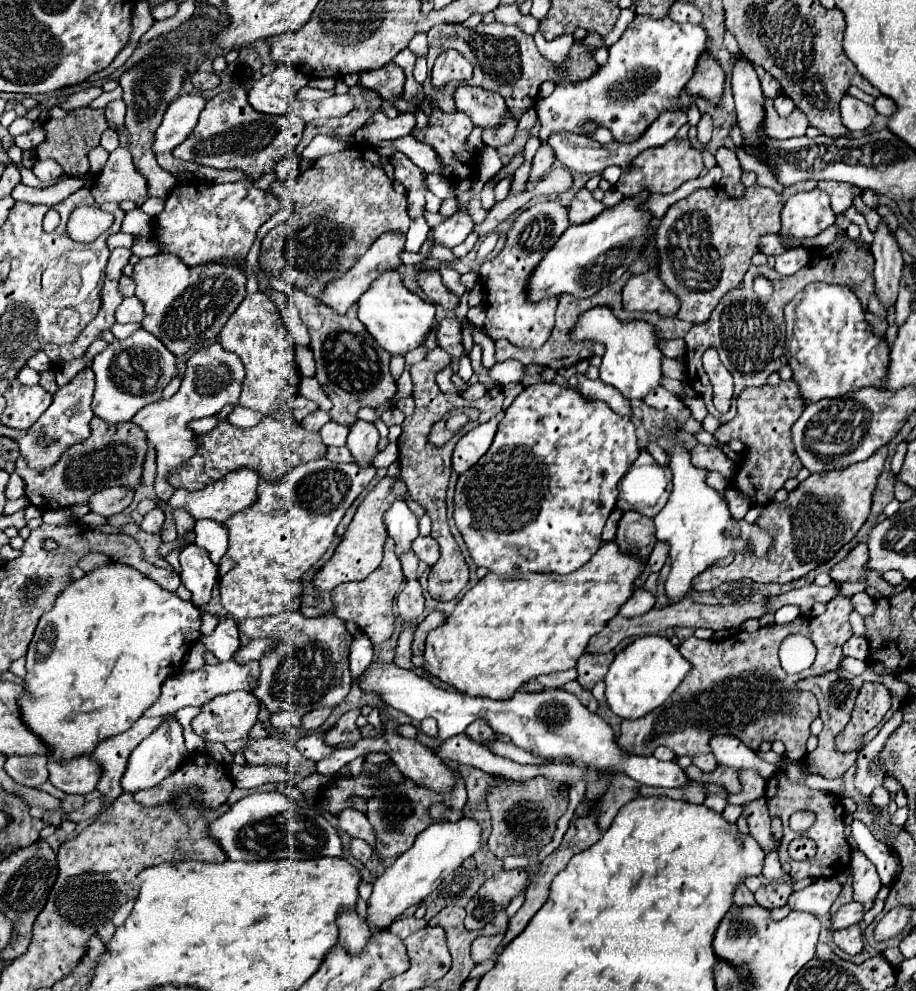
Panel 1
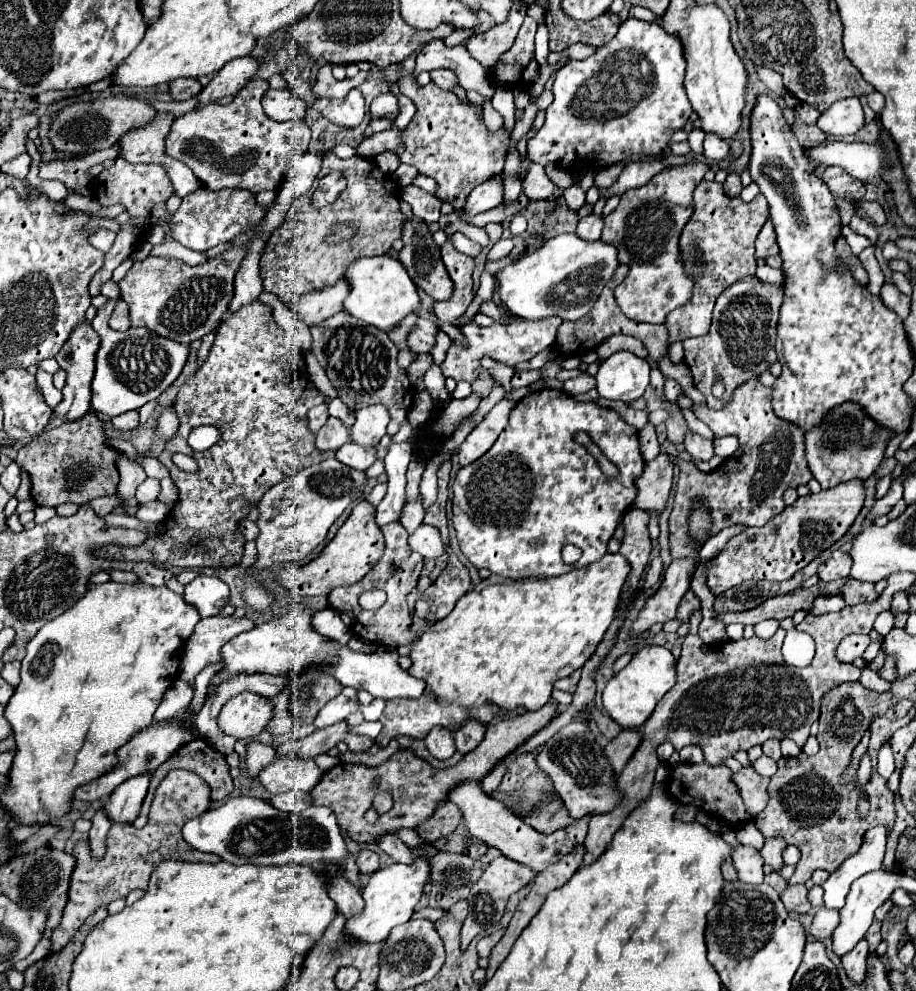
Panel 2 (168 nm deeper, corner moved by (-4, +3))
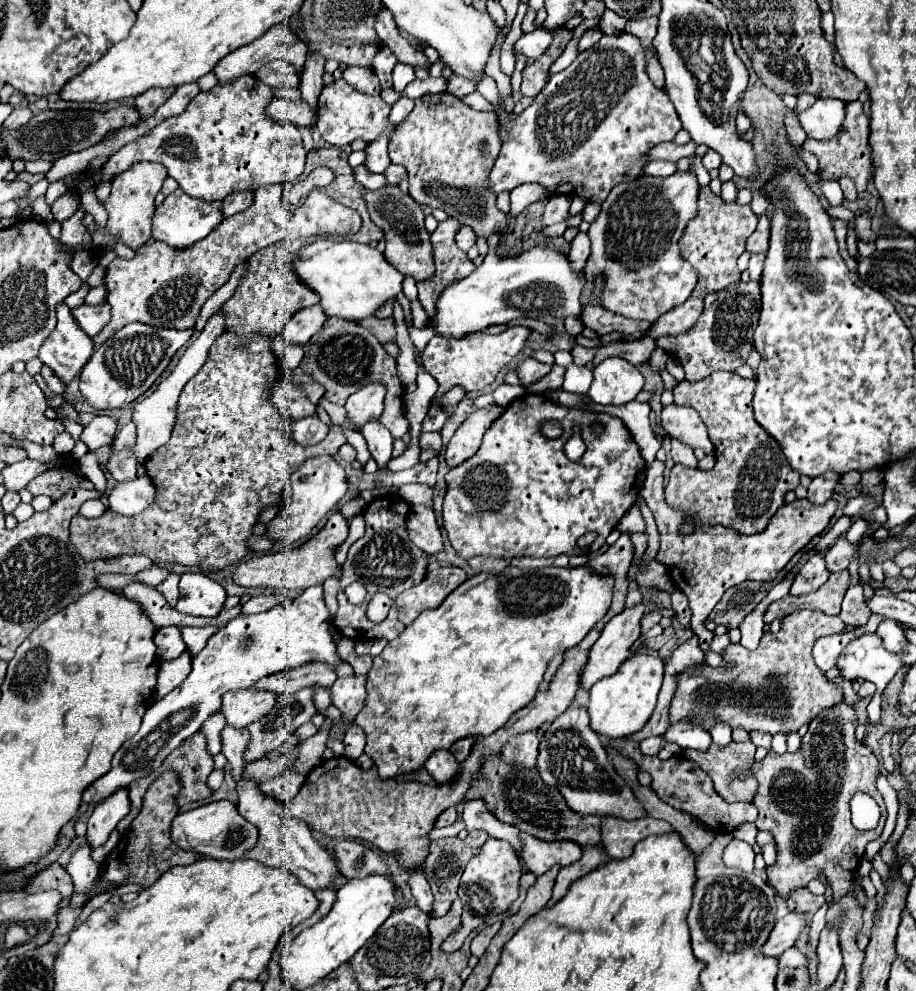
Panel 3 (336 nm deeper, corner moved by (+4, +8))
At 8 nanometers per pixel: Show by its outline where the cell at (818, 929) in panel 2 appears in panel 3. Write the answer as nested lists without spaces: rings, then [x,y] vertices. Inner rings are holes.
[[[796,912],[786,914],[784,918],[776,920],[774,930],[770,932],[768,942],[764,944],[764,954],[766,956],[780,956],[786,948],[794,946],[796,938],[800,936],[800,932],[808,926],[806,916],[800,916]]]

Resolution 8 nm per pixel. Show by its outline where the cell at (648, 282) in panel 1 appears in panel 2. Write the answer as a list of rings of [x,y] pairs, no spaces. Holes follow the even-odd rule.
[[[688,163],[688,165],[682,165],[682,167],[672,167],[672,169],[664,171],[664,173],[660,173],[660,177],[654,177],[648,185],[644,185],[640,189],[626,191],[620,197],[618,207],[612,211],[614,215],[608,215],[604,219],[602,241],[608,243],[608,245],[614,245],[618,249],[618,261],[626,263],[630,267],[626,279],[616,289],[616,303],[624,311],[624,315],[628,315],[632,321],[638,321],[638,323],[664,323],[666,315],[672,309],[682,307],[692,297],[694,279],[684,269],[678,241],[680,241],[680,233],[682,233],[684,225],[688,223],[688,219],[694,213],[692,191],[704,179],[708,169],[710,167],[706,163]]]

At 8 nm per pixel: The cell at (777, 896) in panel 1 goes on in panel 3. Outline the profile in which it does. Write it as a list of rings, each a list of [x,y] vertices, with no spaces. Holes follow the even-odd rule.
[[[796,888],[796,890],[790,892],[788,898],[794,898],[796,912],[814,914],[824,904],[824,896],[814,896],[814,894],[810,894],[808,888]]]

